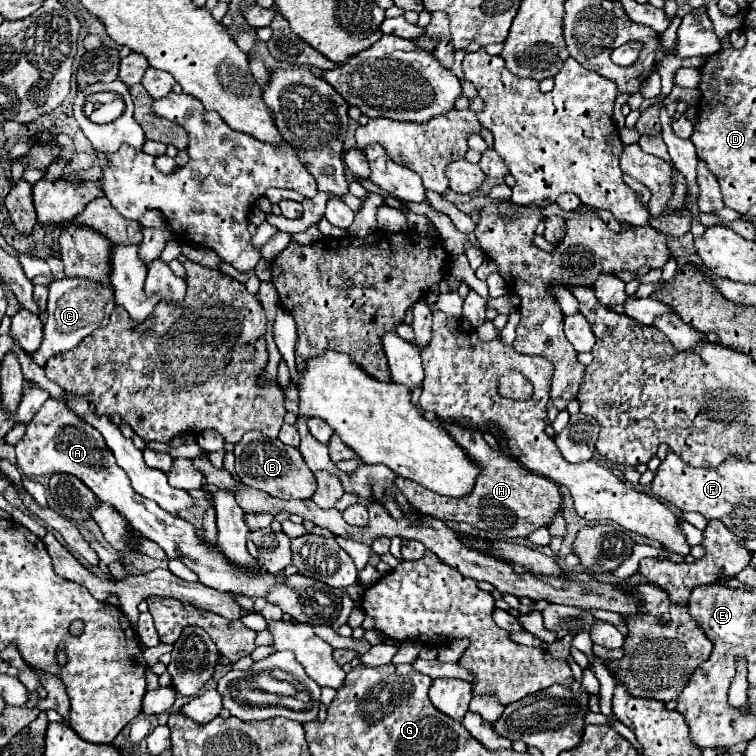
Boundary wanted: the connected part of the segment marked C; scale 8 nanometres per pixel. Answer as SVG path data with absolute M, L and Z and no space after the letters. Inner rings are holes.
M62 278L54 280L50 284L50 296L48 296L48 310L46 310L46 324L44 324L44 342L42 346L32 354L32 360L38 366L44 366L52 356L62 354L66 350L72 350L82 342L84 336L88 336L92 330L96 330L96 324L104 324L104 318L110 316L116 302L112 298L112 290L108 286L102 286L92 280L84 278ZM94 308L104 308L104 312L96 312Z

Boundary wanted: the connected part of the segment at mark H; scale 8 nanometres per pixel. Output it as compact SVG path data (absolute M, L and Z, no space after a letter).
M436 420L436 422L480 468L480 474L476 476L476 484L472 492L466 494L464 498L440 496L436 492L430 492L428 488L422 488L412 480L396 478L396 488L408 498L408 502L416 510L420 510L422 514L432 514L434 518L440 518L444 522L464 522L478 528L480 532L492 536L504 536L504 538L526 538L536 528L548 526L552 522L552 516L562 502L558 486L552 480L530 472L518 460L506 454L502 448L490 446L478 430L464 428L464 426L450 426L450 422L444 420Z

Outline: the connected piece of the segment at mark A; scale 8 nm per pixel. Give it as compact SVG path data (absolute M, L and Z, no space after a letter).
M48 398L36 418L26 424L26 434L16 444L16 460L24 476L66 472L80 478L98 496L98 500L114 506L126 518L132 530L162 546L168 552L168 558L180 558L190 570L194 570L204 586L210 586L218 592L236 592L252 598L266 596L268 602L278 604L284 614L290 614L298 622L310 624L326 624L326 610L340 608L342 590L330 588L314 578L294 574L284 580L284 576L274 576L268 572L254 574L234 568L218 548L210 548L204 544L204 538L196 534L190 522L178 516L170 516L156 502L138 496L128 482L128 474L124 474L124 470L116 466L112 452L108 450L108 446L104 446L102 434L54 398Z

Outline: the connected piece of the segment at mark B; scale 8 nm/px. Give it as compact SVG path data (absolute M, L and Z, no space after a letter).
M246 432L242 440L236 444L234 456L236 456L236 474L240 476L240 480L274 498L304 500L304 498L312 498L312 494L316 492L314 472L304 462L300 450L292 446L284 446L284 442L280 442L278 438L272 440L260 432Z

